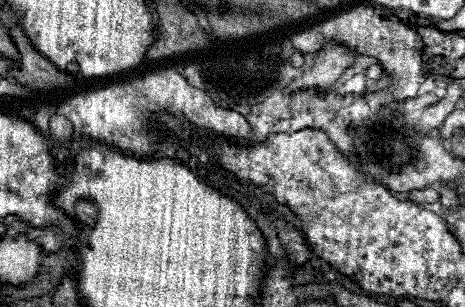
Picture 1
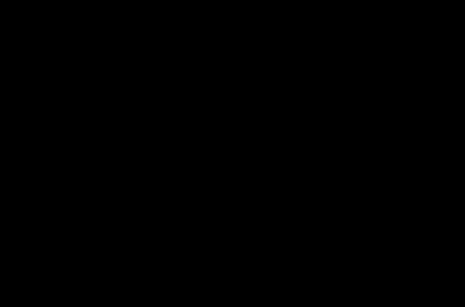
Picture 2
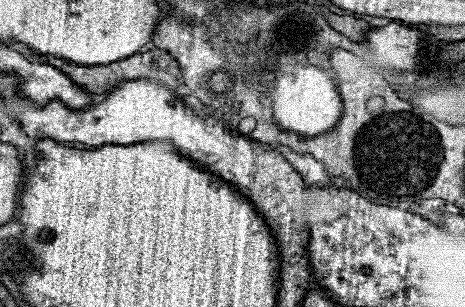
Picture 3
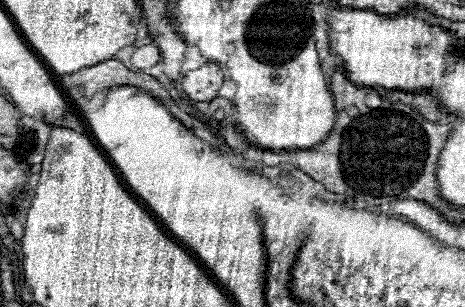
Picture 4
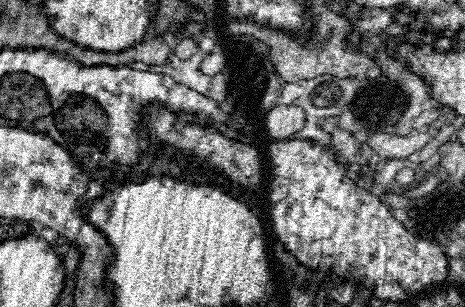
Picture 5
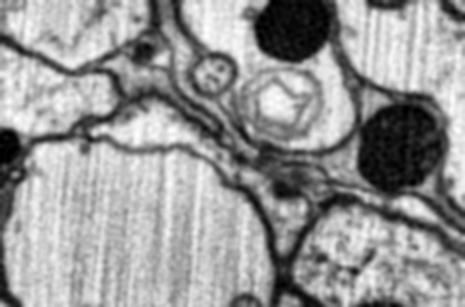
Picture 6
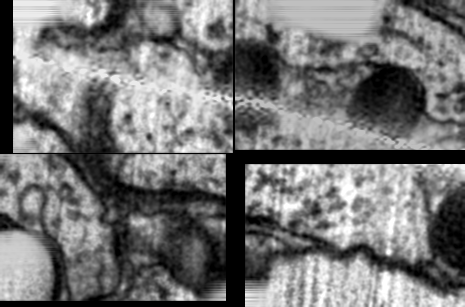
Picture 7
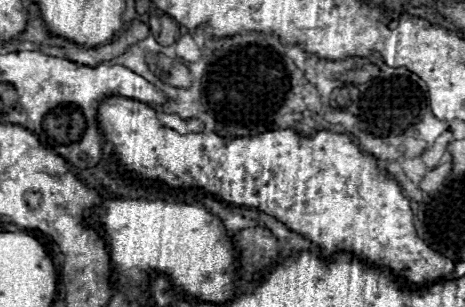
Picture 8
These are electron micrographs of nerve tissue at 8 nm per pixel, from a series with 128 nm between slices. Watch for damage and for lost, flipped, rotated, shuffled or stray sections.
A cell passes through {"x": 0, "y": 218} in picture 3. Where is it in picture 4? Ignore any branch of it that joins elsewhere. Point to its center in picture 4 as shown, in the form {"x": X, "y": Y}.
{"x": 7, "y": 178}

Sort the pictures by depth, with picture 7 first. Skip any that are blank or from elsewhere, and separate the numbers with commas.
7, 8, 5, 1, 3, 4, 6

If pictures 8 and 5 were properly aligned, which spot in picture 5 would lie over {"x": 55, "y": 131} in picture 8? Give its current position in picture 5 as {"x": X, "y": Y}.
{"x": 72, "y": 130}

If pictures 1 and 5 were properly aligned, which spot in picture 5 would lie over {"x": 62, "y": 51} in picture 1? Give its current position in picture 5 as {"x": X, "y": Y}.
{"x": 73, "y": 31}

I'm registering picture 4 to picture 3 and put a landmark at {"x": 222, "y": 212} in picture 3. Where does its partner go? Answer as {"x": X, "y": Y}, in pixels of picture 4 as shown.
{"x": 214, "y": 223}

